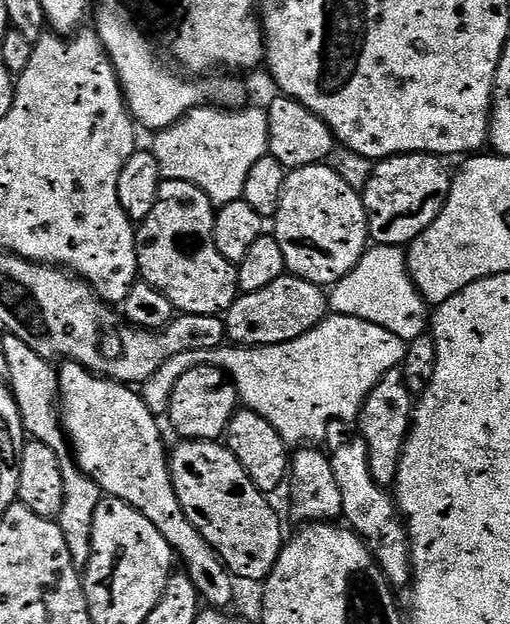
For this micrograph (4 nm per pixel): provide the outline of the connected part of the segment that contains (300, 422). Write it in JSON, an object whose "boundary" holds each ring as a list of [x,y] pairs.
{"boundary":[[[330,314],[315,328],[308,330],[308,334],[292,342],[259,348],[223,346],[212,350],[190,350],[176,354],[164,362],[152,378],[145,381],[140,395],[150,412],[157,416],[165,415],[169,411],[176,382],[196,366],[213,364],[233,380],[239,401],[247,409],[270,422],[284,443],[297,450],[303,446],[321,445],[321,440],[325,438],[333,420],[357,421],[368,394],[378,385],[380,378],[384,378],[388,370],[401,365],[406,357],[406,346],[407,341],[396,338],[396,334],[384,330],[384,326],[376,326],[376,322],[364,322],[364,318]]]}

